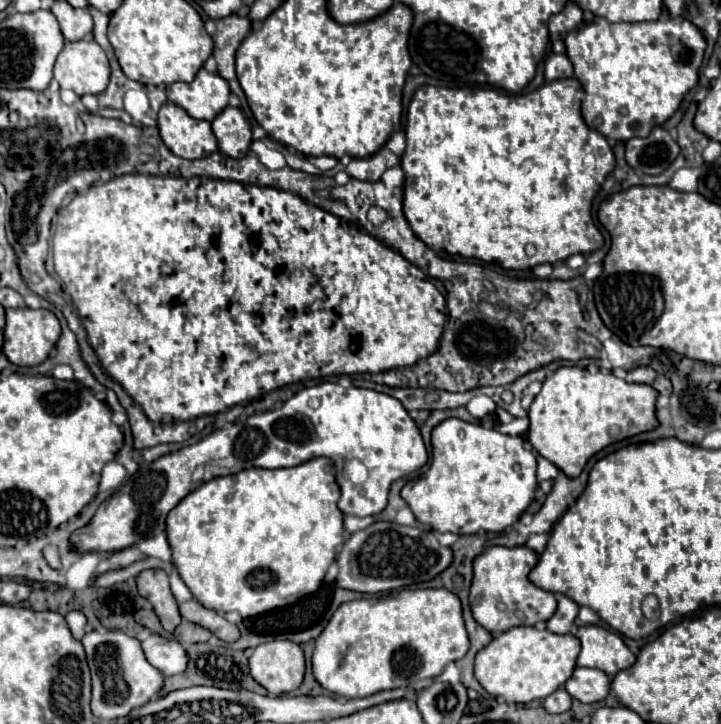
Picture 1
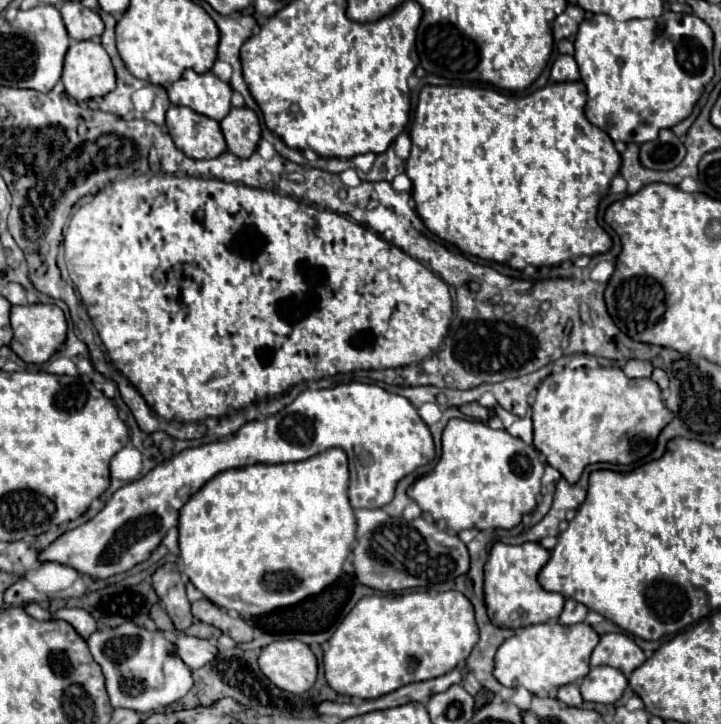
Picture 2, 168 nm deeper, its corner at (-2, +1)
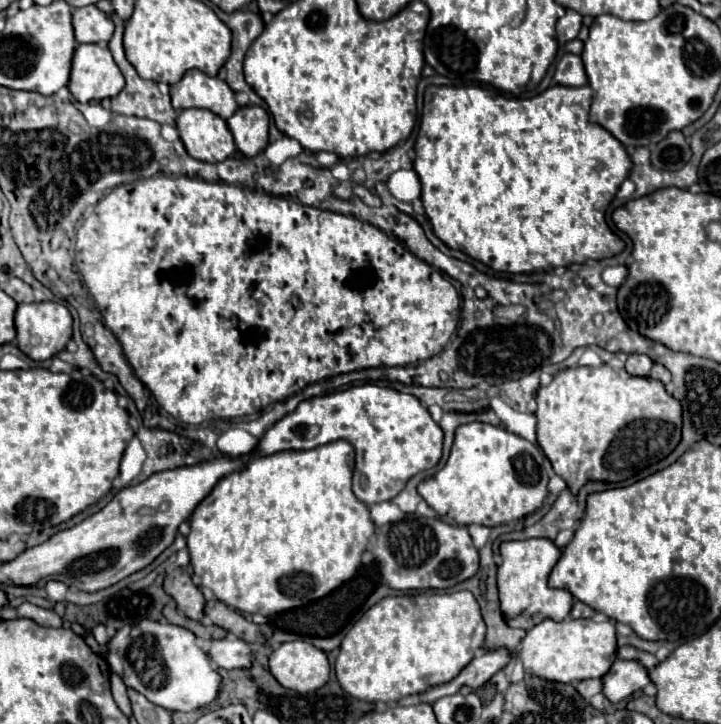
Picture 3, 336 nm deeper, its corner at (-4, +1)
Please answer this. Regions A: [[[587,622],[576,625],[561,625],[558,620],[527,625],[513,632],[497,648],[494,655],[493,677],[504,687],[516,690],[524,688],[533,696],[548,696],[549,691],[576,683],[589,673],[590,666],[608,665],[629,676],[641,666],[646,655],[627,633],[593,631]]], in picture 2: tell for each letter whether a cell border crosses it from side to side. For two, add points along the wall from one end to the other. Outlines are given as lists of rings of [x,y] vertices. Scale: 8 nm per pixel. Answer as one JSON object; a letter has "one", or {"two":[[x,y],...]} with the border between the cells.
{"A":{"two":[[600,633],[596,644],[589,653],[590,665]]}}

